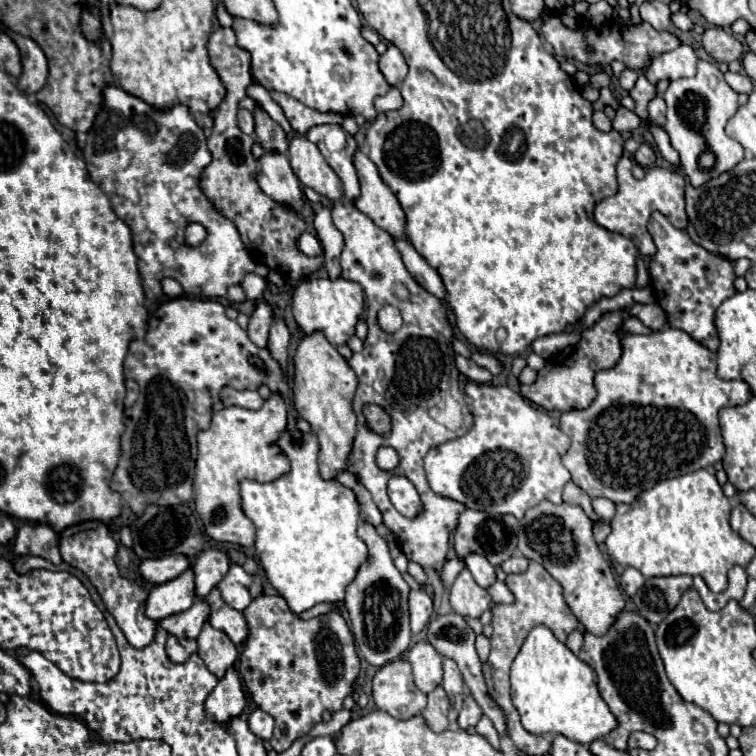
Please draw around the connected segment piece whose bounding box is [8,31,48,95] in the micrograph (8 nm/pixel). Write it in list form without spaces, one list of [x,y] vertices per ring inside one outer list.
[[[8,31],[8,35],[14,39],[14,43],[20,49],[20,55],[22,55],[22,75],[18,79],[18,87],[26,95],[32,95],[46,85],[46,77],[48,77],[46,55],[36,45],[36,41],[32,41],[30,37],[18,35],[14,31]]]

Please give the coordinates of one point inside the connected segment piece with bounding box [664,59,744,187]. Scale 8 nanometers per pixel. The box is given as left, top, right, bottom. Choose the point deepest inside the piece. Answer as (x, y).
(708, 85)

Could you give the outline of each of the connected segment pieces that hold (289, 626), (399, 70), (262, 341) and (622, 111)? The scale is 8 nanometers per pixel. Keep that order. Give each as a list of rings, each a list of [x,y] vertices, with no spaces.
[[[260,595],[244,609],[244,617],[248,621],[250,633],[246,639],[244,653],[240,655],[238,671],[254,703],[262,711],[274,717],[276,727],[274,727],[274,735],[270,743],[276,753],[282,753],[292,745],[294,739],[306,735],[316,723],[320,723],[324,711],[334,713],[342,709],[344,697],[352,691],[352,681],[358,677],[360,659],[356,655],[354,639],[348,629],[348,623],[340,613],[328,613],[328,615],[320,615],[320,617],[304,621],[288,609],[284,597]]]
[[[388,45],[386,53],[380,57],[380,71],[386,77],[386,81],[394,87],[398,87],[404,81],[404,77],[408,73],[408,65],[406,65],[406,59],[398,47]]]
[[[260,303],[256,305],[254,315],[250,317],[250,325],[248,325],[248,337],[258,345],[258,347],[266,347],[268,345],[268,327],[272,323],[272,307],[268,303]]]
[[[620,105],[620,107],[616,109],[614,119],[612,119],[612,129],[620,131],[620,133],[624,133],[624,131],[634,131],[640,123],[642,123],[642,121],[640,121],[640,117],[638,117],[636,113],[632,113],[632,111],[628,111],[624,105]]]

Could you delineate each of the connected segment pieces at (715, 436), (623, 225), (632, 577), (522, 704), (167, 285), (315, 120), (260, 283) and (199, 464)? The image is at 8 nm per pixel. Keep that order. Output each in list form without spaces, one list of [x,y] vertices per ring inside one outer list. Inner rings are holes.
[[[682,329],[650,335],[626,333],[620,361],[612,369],[598,371],[594,386],[596,399],[588,409],[560,415],[560,429],[572,441],[562,463],[590,499],[606,497],[614,503],[632,503],[640,489],[654,487],[660,479],[686,475],[722,461],[724,445],[718,413],[752,397],[746,381],[718,379],[716,353]]]
[[[622,157],[618,161],[618,193],[612,197],[602,199],[596,209],[594,209],[594,221],[598,225],[602,225],[608,231],[620,233],[628,239],[632,239],[636,243],[636,247],[640,249],[642,255],[654,255],[656,253],[656,245],[646,229],[648,219],[654,211],[660,211],[662,215],[666,215],[670,219],[670,223],[678,229],[686,229],[688,227],[688,217],[684,211],[684,189],[686,189],[686,181],[678,171],[670,171],[670,169],[662,169],[662,167],[650,167],[646,169],[646,177],[644,179],[636,179],[630,171],[632,161],[628,157]]]
[[[626,567],[624,569],[624,573],[620,575],[620,587],[632,597],[642,585],[644,585],[644,575],[638,571],[638,569],[634,569],[634,567]]]
[[[538,625],[526,637],[510,671],[512,703],[520,713],[522,725],[530,733],[562,733],[578,743],[592,743],[614,731],[618,719],[598,691],[596,671],[578,659],[554,633]]]
[[[164,279],[164,281],[162,281],[162,289],[164,289],[164,293],[166,293],[168,297],[176,297],[176,295],[182,295],[182,293],[184,293],[182,285],[180,285],[176,279]]]
[[[272,91],[270,95],[276,97],[276,101],[282,101],[282,111],[290,113],[290,125],[300,135],[304,135],[304,131],[308,131],[308,127],[312,127],[312,125],[322,125],[322,123],[338,123],[340,125],[344,121],[344,117],[340,113],[320,113],[280,91]]]
[[[248,273],[244,277],[244,281],[242,281],[242,289],[246,291],[248,299],[258,299],[262,295],[264,287],[266,287],[266,279],[256,275],[256,273]]]
[[[272,393],[258,411],[224,407],[212,417],[212,425],[198,435],[196,459],[196,511],[206,533],[216,541],[230,541],[242,547],[252,547],[256,529],[240,505],[240,481],[274,481],[290,471],[290,459],[276,445],[286,429],[286,405],[280,393]]]

